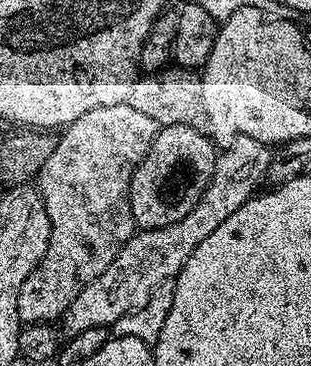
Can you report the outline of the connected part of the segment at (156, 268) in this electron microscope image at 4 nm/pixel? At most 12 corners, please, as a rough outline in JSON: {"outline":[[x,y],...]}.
{"outline":[[235,136],[182,221],[137,230],[62,316],[111,328],[257,194],[273,148]]}

